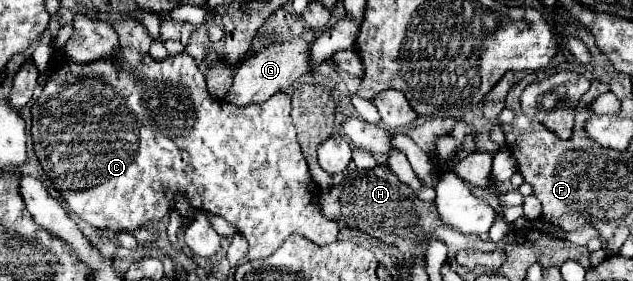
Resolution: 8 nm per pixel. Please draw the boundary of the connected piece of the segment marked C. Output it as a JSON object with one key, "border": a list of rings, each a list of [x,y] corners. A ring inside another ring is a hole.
{"border":[[[121,48],[119,58],[97,60],[97,62],[85,64],[85,66],[73,66],[71,62],[65,66],[59,66],[57,72],[43,86],[43,92],[37,98],[37,102],[31,106],[31,114],[33,114],[31,138],[33,138],[35,154],[37,154],[43,170],[47,174],[51,174],[49,180],[53,182],[53,186],[61,194],[61,198],[67,202],[67,206],[81,220],[89,222],[95,228],[107,228],[111,232],[115,232],[115,230],[133,232],[137,228],[153,224],[157,220],[161,220],[167,214],[167,210],[173,208],[175,192],[183,192],[185,198],[191,202],[191,206],[205,210],[209,214],[223,216],[229,224],[233,224],[239,230],[239,234],[249,242],[247,260],[259,260],[259,258],[271,256],[285,242],[285,238],[289,234],[301,234],[307,240],[315,242],[317,246],[325,246],[325,244],[331,244],[337,240],[337,234],[339,234],[337,222],[327,220],[321,214],[321,208],[319,208],[321,188],[311,180],[307,162],[305,162],[301,146],[297,142],[295,126],[291,122],[291,96],[287,92],[277,92],[263,104],[249,104],[249,106],[239,108],[235,104],[229,104],[223,100],[213,100],[209,96],[209,92],[205,90],[205,76],[199,72],[199,68],[195,66],[195,60],[189,54],[181,52],[177,56],[167,56],[165,60],[155,62],[149,54],[139,54],[135,48],[131,48],[131,50]]]}

